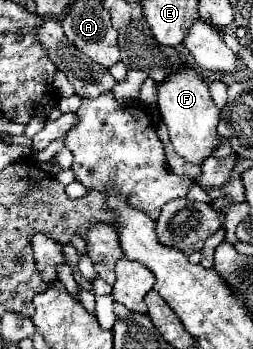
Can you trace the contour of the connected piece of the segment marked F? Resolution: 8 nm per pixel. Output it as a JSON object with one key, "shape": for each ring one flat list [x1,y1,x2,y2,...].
{"shape":[[183,68,171,74,163,84,157,84,157,90,159,90,157,100,159,114,169,130,169,138,175,152,189,164,205,162,219,146,219,136,215,130,219,122,219,108,211,100,209,88,203,82,203,78,199,78,199,74,193,68]]}

